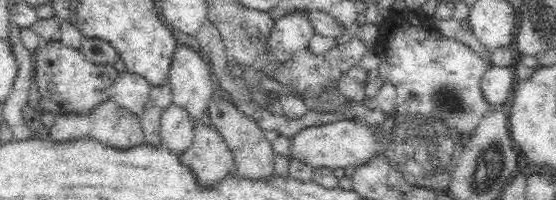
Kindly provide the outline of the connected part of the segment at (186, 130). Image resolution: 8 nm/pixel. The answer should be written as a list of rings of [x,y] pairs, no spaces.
[[[172,102],[160,117],[162,144],[177,155],[183,154],[192,145],[194,135],[194,123],[190,115],[182,106]]]

